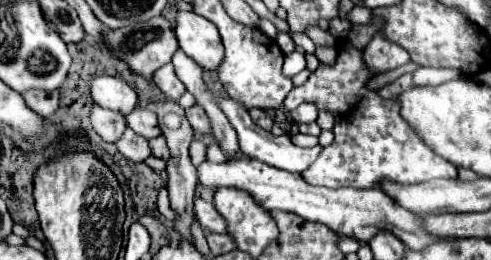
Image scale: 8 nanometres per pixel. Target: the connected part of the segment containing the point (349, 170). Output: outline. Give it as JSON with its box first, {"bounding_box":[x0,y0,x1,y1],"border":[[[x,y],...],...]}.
{"bounding_box":[283,41,457,189],"border":[[[339,41],[337,47],[337,63],[333,67],[321,65],[305,85],[291,89],[283,103],[287,111],[293,111],[302,103],[312,102],[317,107],[327,107],[335,115],[335,141],[321,151],[319,159],[305,173],[301,173],[305,181],[329,189],[379,189],[381,179],[413,185],[433,177],[457,177],[457,167],[423,145],[413,129],[401,119],[395,101],[385,101],[375,91],[365,89],[365,81],[371,75],[363,65],[361,51],[351,47],[347,41]]]}

